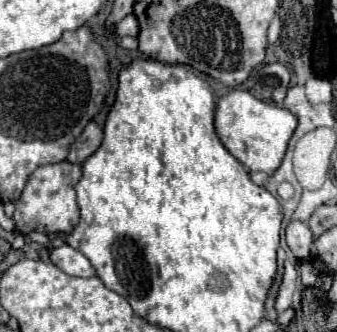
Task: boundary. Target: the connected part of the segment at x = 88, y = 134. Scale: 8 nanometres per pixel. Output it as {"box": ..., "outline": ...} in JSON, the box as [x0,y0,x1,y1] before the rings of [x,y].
{"box":[68,122,104,164],"outline":[[[90,122],[80,138],[76,138],[76,142],[72,144],[70,148],[70,154],[68,154],[68,162],[78,162],[82,164],[90,154],[94,154],[98,150],[98,146],[102,144],[102,138],[104,138],[104,132],[102,132],[102,126],[98,126],[96,122]]]}

